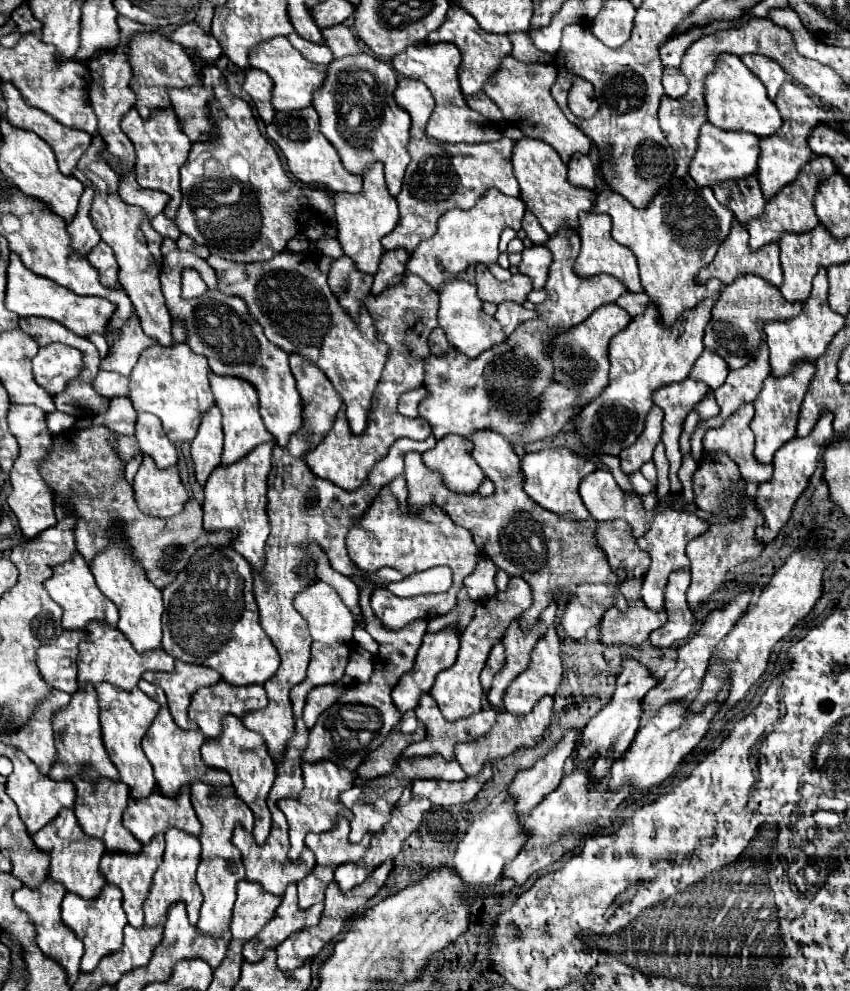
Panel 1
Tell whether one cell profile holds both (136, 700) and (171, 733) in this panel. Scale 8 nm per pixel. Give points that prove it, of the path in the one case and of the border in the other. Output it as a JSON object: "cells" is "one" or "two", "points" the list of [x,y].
{"cells":"two","points":[[137,686],[149,698],[160,704],[159,713],[142,741],[143,752],[151,763],[154,772],[156,787]]}

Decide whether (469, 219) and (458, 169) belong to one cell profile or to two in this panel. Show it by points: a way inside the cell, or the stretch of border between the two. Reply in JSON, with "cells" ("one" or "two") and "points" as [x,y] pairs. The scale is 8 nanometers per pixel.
{"cells":"two","points":[[434,236],[439,218],[447,210],[470,210],[475,206],[477,200],[484,196],[491,188],[496,188],[504,194]]}

